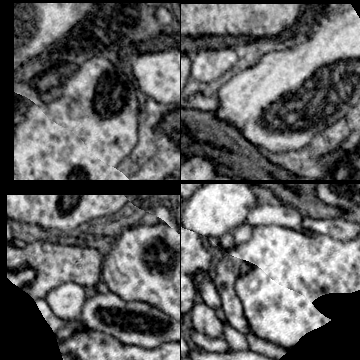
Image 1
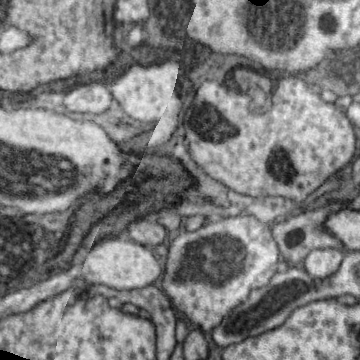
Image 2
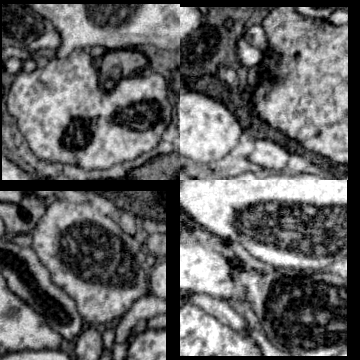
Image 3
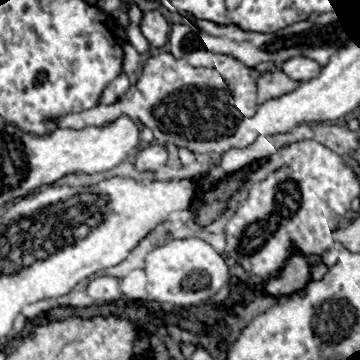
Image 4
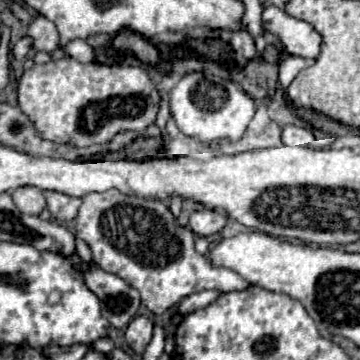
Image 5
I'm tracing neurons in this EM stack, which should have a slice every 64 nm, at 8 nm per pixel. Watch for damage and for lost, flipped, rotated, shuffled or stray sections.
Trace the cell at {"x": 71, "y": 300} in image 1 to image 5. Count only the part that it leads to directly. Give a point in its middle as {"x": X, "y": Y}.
{"x": 30, "y": 200}

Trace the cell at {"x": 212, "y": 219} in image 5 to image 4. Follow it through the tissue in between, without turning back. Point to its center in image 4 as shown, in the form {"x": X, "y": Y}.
{"x": 149, "y": 157}

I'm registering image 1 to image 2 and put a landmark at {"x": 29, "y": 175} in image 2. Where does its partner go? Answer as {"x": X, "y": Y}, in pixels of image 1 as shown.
{"x": 297, "y": 111}

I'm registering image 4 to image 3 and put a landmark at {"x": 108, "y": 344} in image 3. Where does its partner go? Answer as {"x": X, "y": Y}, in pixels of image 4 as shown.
{"x": 141, "y": 44}

